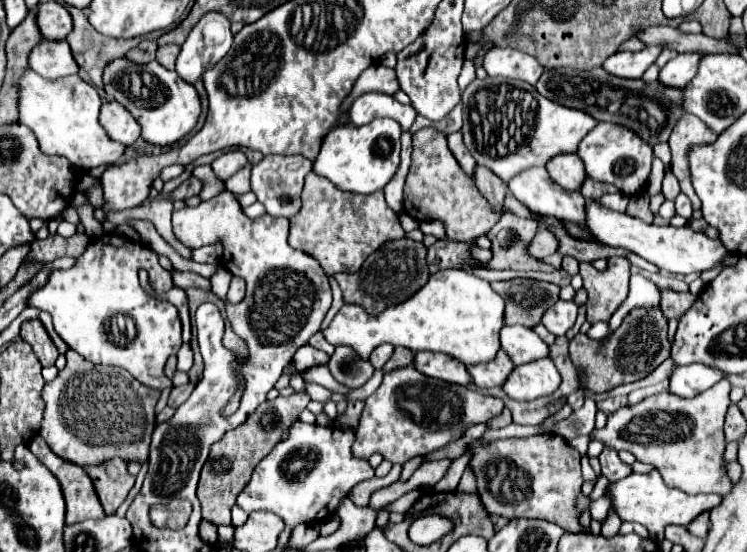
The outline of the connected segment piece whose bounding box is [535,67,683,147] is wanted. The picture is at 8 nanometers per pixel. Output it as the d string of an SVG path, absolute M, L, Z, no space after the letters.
M601 67L589 69L589 71L577 71L577 69L547 69L539 77L535 89L571 109L579 109L597 121L609 121L623 125L637 133L643 141L647 141L651 147L655 147L661 141L667 141L673 127L677 125L679 117L683 115L683 109L679 105L683 103L683 89L669 89L661 81L645 83L643 79L621 79L611 73L607 73Z

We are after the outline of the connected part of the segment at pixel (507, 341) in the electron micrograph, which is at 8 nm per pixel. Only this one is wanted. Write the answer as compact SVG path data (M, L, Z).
M505 325L499 331L499 341L515 365L531 363L549 355L549 347L545 345L545 341L541 341L533 329L521 325Z

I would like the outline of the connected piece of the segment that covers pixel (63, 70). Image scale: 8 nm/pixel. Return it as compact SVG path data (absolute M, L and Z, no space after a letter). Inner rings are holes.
M39 41L29 53L29 67L47 79L75 75L79 71L67 41Z

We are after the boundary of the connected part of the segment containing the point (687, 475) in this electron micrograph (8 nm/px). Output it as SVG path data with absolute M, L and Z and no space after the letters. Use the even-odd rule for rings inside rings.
M721 379L711 389L691 399L675 397L667 391L647 397L637 405L621 407L609 415L607 425L603 429L595 429L591 439L603 441L615 451L631 451L637 461L653 465L671 487L683 489L687 493L719 493L725 497L731 491L731 481L725 475L723 461L723 423L731 405L729 391L731 383Z

